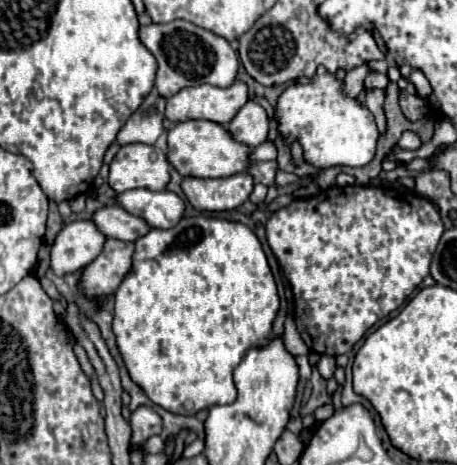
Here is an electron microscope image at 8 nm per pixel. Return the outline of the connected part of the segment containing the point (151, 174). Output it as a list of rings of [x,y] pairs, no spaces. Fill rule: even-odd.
[[[123,145],[109,165],[107,181],[117,193],[139,187],[163,191],[169,183],[169,161],[165,153],[153,145]]]

